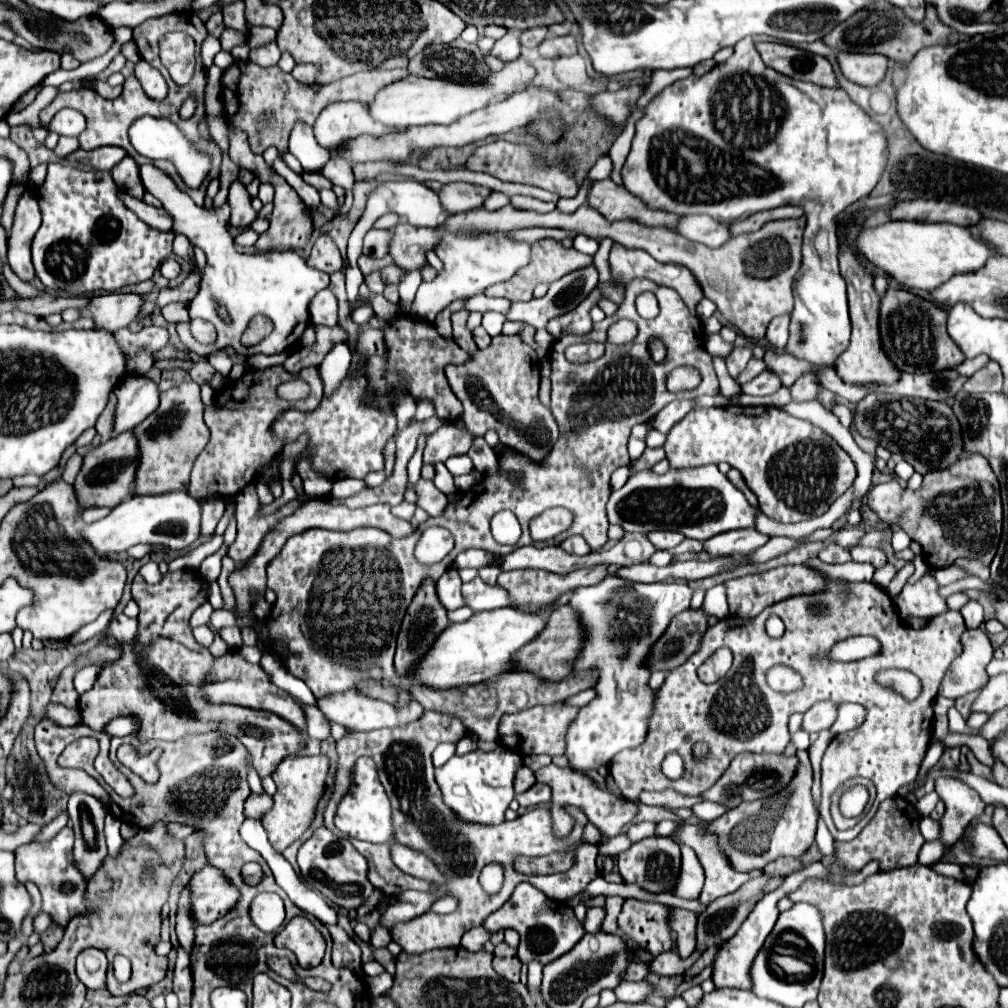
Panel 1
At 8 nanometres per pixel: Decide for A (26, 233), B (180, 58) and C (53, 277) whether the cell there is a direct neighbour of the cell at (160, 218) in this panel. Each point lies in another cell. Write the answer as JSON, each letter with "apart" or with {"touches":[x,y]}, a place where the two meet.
{"A":"apart","B":"apart","C":{"touches":[137,215]}}

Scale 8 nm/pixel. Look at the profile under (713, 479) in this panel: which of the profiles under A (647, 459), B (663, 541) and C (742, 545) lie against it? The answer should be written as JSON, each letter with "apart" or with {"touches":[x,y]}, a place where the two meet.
{"A":{"touches":[643,469]},"B":{"touches":[667,530]},"C":{"touches":[729,530]}}

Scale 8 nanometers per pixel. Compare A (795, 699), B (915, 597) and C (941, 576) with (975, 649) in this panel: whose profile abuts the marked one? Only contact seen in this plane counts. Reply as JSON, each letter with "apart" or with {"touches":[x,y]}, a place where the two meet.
{"A":{"touches":[952,662]},"B":"apart","C":"apart"}

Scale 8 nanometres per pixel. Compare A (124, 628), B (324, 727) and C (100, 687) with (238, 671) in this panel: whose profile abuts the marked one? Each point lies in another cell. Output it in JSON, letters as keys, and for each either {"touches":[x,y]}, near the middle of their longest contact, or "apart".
{"A":"apart","B":{"touches":[305,717]},"C":{"touches":[275,714]}}

